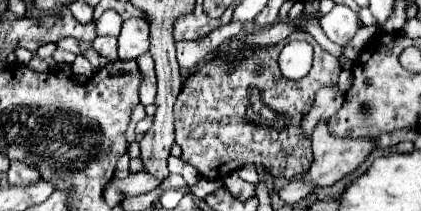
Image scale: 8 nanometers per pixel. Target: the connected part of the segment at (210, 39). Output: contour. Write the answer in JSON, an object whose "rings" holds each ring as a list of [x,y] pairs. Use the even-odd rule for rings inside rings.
{"rings":[[[231,21],[219,29],[215,29],[211,35],[199,41],[177,41],[177,59],[181,69],[185,73],[191,73],[199,61],[203,61],[207,55],[211,55],[221,43],[237,37],[243,29],[241,21]]]}

